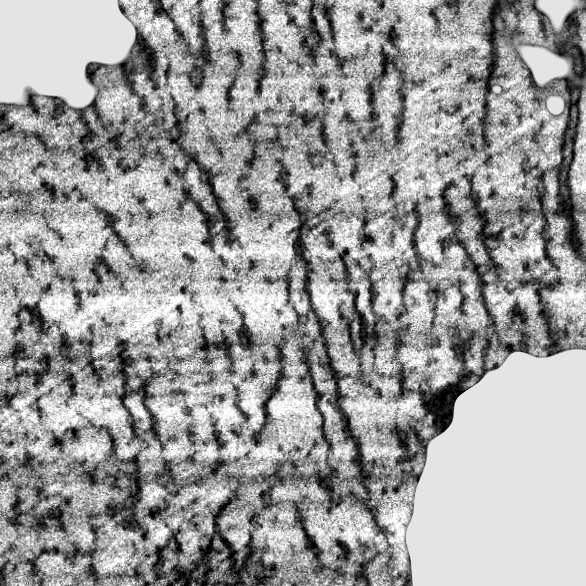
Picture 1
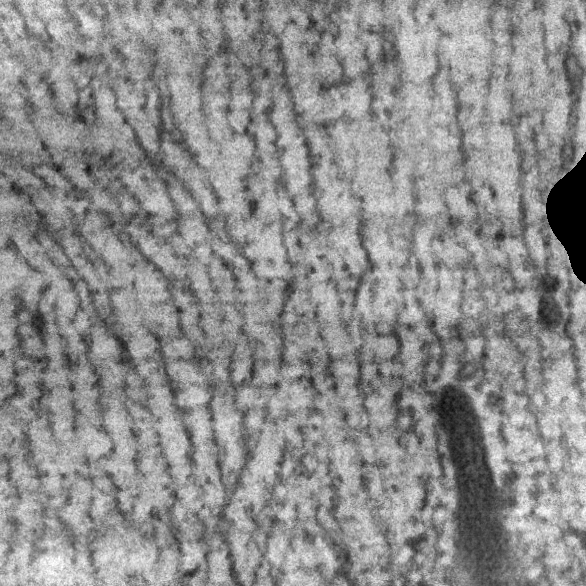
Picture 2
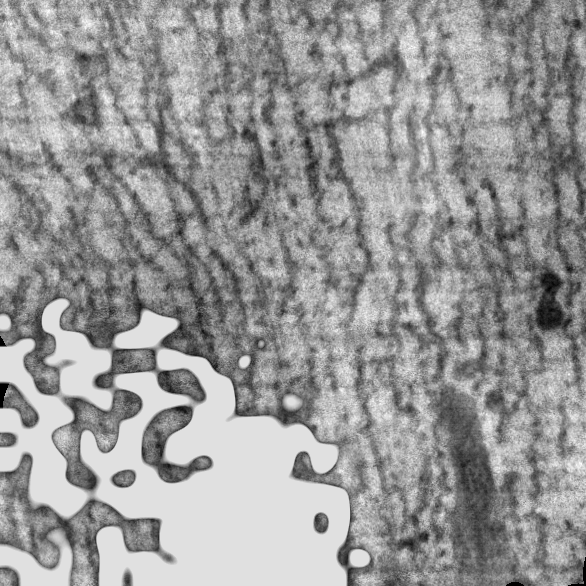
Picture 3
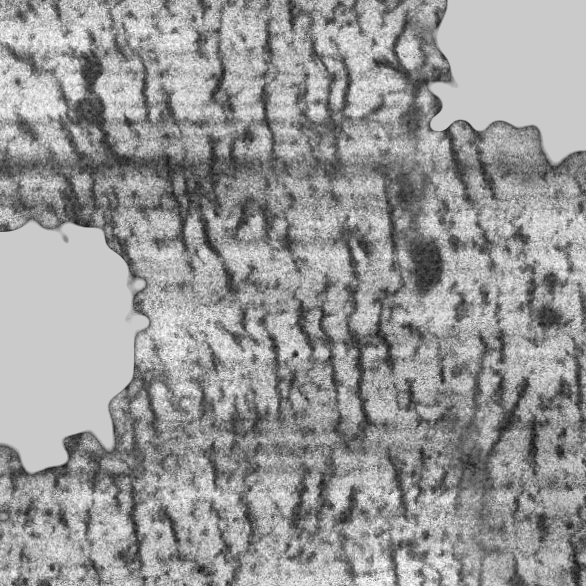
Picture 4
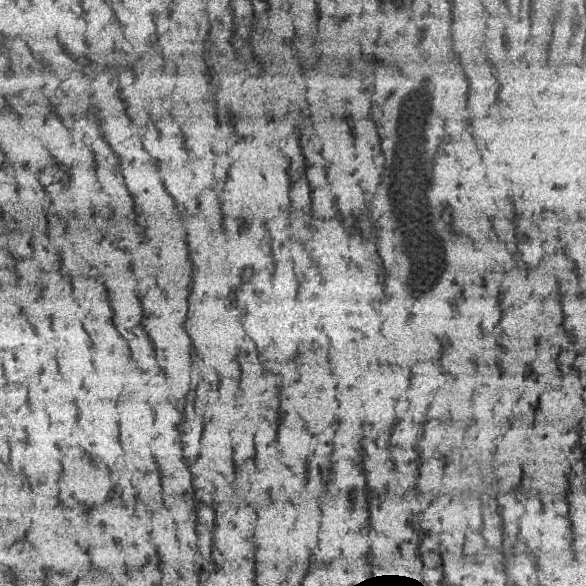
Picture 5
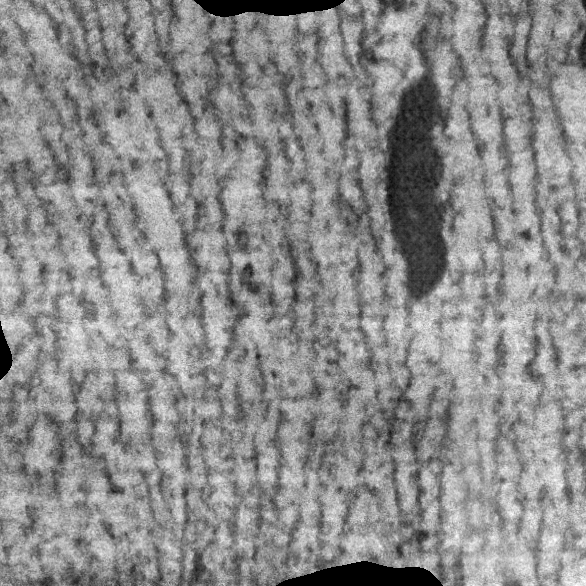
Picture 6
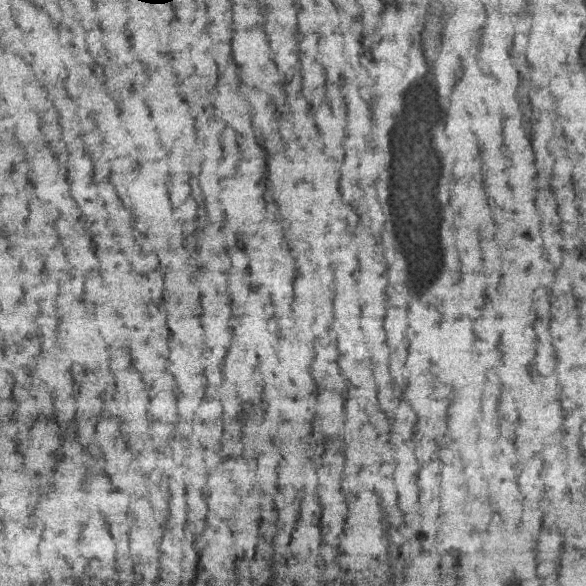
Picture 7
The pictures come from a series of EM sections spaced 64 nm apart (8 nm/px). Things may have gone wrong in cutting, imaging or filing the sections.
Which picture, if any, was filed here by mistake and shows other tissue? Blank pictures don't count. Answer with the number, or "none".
none

